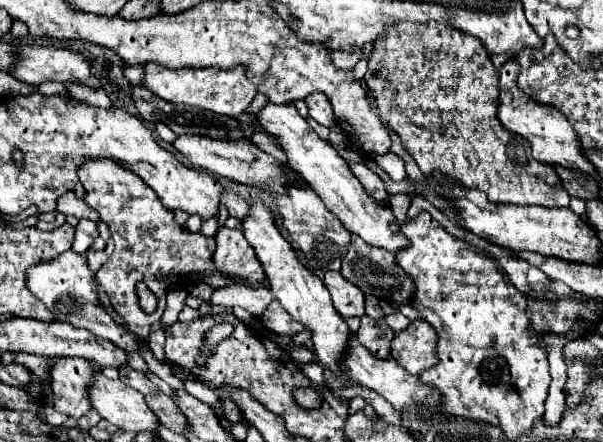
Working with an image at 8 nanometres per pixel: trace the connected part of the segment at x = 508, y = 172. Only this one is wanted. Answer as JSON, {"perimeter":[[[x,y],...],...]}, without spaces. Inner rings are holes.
{"perimeter":[[[397,20],[397,24],[389,24],[389,28],[385,28],[385,36],[379,36],[373,48],[377,48],[377,56],[369,56],[369,60],[377,60],[377,64],[369,64],[363,80],[375,96],[381,120],[399,134],[403,146],[415,158],[425,176],[431,172],[441,172],[467,188],[485,192],[491,202],[539,204],[551,208],[569,206],[569,194],[563,190],[553,166],[533,160],[529,142],[503,128],[497,120],[499,76],[477,38],[457,32],[457,28],[449,28],[449,24],[417,24]],[[429,114],[443,118],[443,128],[427,130],[425,116]]]}

